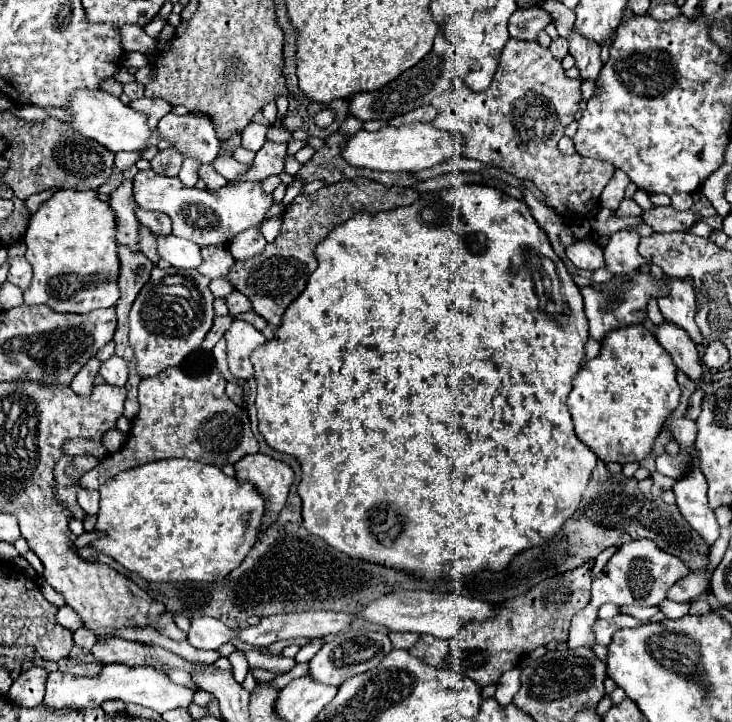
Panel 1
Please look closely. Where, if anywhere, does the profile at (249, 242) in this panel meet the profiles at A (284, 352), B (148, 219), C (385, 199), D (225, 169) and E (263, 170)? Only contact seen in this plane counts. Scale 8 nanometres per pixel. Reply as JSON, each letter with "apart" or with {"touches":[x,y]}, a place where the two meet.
{"A":"apart","B":"apart","C":{"touches":[254,255]},"D":"apart","E":"apart"}

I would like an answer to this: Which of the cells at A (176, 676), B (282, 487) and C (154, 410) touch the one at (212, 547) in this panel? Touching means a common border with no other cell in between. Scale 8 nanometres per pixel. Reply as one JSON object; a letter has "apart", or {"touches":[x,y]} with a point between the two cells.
{"A":"apart","B":{"touches":[250,484]},"C":{"touches":[165,459]}}

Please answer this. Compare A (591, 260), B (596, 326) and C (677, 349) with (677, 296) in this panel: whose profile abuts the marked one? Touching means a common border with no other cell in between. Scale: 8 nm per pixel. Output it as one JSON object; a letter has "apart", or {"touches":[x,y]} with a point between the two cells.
{"A":"apart","B":{"touches":[668,289]},"C":{"touches":[685,331]}}

